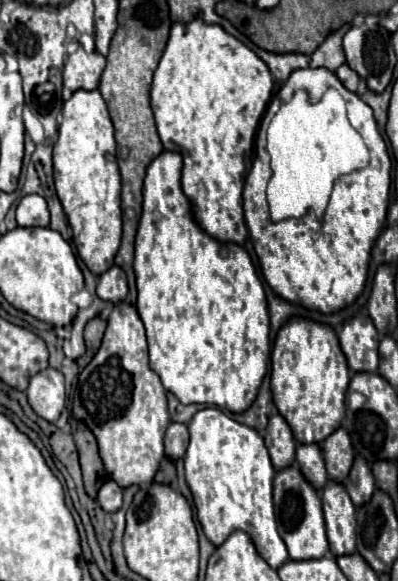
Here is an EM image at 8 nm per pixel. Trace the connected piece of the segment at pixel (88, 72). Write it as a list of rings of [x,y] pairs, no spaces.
[[[77,47],[71,55],[67,55],[65,67],[63,67],[63,85],[69,91],[85,89],[93,91],[99,85],[99,77],[105,69],[105,57],[95,53],[85,53],[81,47]]]

